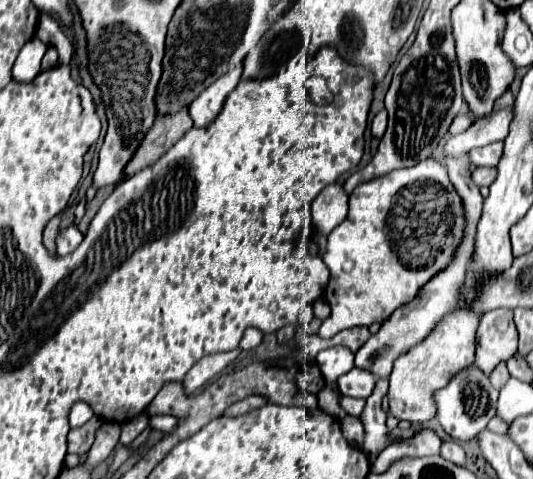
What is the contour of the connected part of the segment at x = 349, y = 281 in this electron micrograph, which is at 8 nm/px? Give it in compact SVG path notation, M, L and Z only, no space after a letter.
M433 158L359 184L349 196L349 214L345 222L327 236L323 262L327 264L331 276L323 290L323 300L331 306L331 316L321 322L317 334L321 338L333 338L345 328L383 322L393 314L393 310L409 302L433 274L443 270L463 236L465 220L459 200L461 198L447 178L445 166Z

